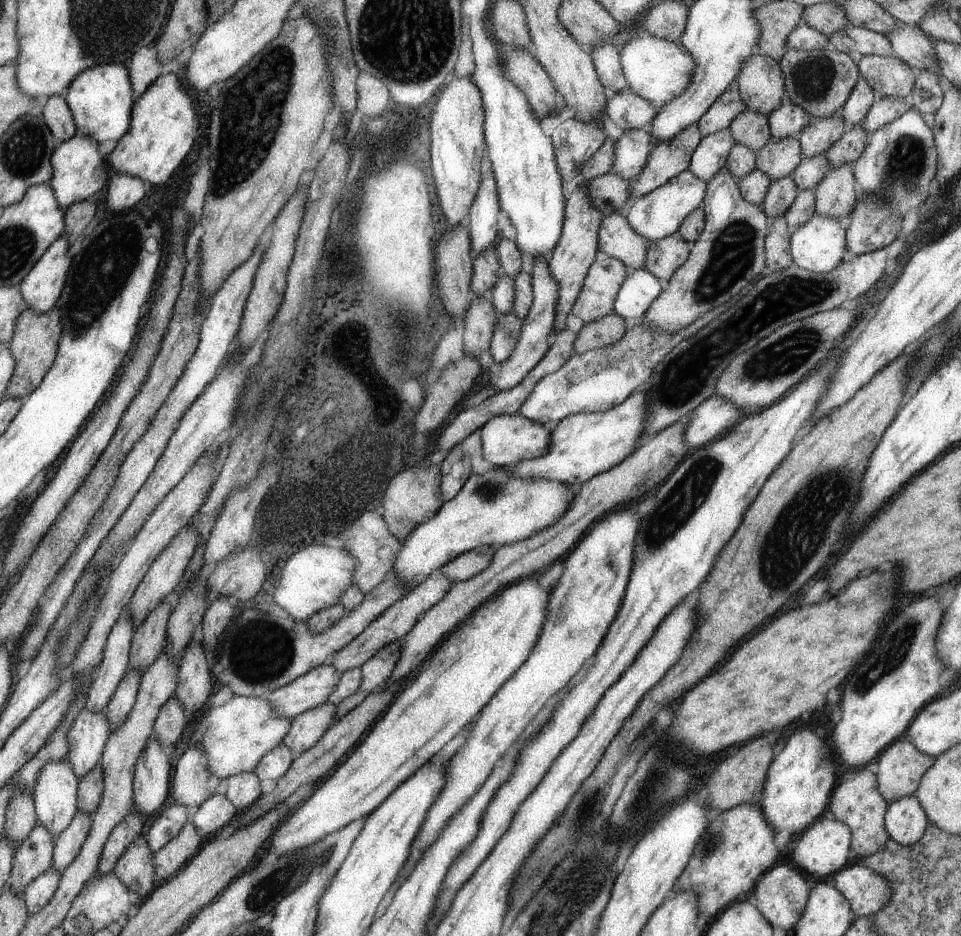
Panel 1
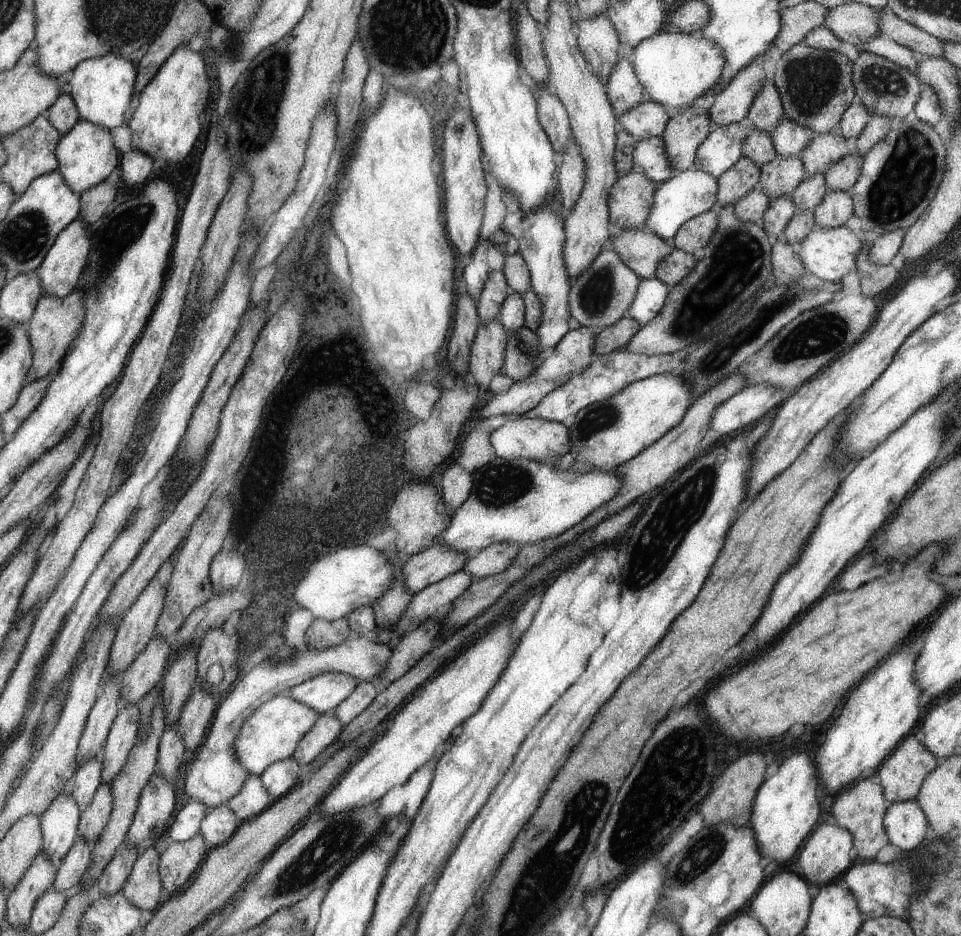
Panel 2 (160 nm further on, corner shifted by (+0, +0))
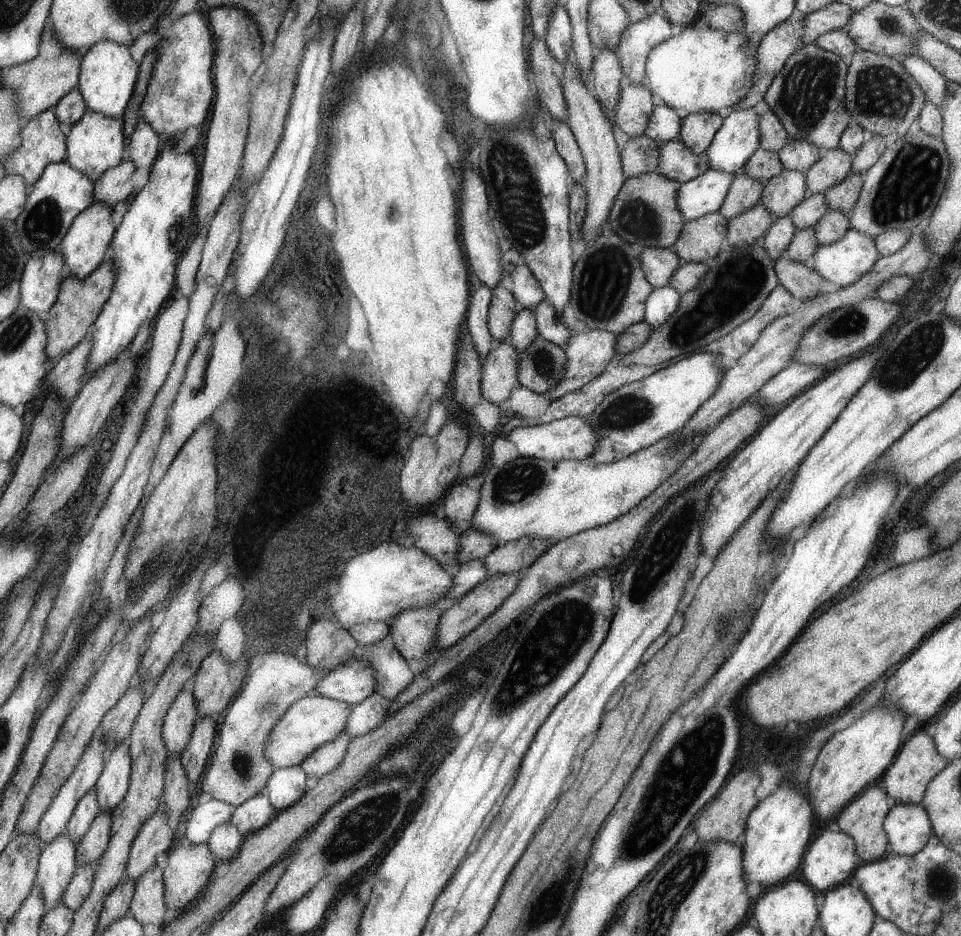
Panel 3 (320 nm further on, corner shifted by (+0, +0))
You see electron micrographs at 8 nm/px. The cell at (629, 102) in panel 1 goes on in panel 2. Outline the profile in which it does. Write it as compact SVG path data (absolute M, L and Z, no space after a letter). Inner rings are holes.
M646 100L619 117L618 127L638 140L661 137L666 130L668 119L663 105Z

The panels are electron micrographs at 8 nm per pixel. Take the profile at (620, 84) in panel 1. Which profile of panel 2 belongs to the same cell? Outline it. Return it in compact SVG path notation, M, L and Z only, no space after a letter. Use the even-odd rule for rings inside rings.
M622 57L616 63L607 80L606 89L617 118L642 102L643 85L639 83L631 60Z

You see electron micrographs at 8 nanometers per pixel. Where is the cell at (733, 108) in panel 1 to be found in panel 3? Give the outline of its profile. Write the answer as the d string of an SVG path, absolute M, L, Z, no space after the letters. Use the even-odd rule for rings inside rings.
M798 9L784 23L768 31L757 43L759 67L757 67L751 91L734 109L753 107L765 98L774 77L784 68L786 61L803 47L803 22L805 14Z

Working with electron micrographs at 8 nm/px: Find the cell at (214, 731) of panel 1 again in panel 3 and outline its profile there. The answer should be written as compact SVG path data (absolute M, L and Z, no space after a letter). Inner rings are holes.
M322 695L301 698L274 725L267 742L267 757L275 769L300 766L318 747L347 732L353 707L347 702Z

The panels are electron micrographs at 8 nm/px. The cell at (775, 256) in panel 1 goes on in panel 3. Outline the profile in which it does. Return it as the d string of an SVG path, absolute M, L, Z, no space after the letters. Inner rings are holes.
M784 256L776 261L779 284L785 286L794 298L801 301L813 299L822 284L822 276L810 265L790 261Z

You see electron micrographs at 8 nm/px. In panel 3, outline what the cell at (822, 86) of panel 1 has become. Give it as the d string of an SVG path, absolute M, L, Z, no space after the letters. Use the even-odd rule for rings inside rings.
M812 43L803 44L786 61L784 68L774 77L768 90L765 92L766 104L782 123L790 139L808 141L810 144L822 147L825 150L838 149L839 140L848 128L848 104L846 101L847 88L844 88L846 64L840 60L836 53L829 53L819 45Z

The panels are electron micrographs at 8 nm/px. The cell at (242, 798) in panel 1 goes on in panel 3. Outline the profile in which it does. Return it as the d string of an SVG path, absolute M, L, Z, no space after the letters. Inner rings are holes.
M260 793L236 807L231 824L246 838L274 820L274 808L266 793Z

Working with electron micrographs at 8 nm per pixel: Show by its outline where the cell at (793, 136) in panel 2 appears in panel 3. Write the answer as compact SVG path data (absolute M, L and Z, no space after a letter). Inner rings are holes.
M790 139L779 152L782 158L783 168L789 171L804 173L820 160L826 150L822 147L810 144L808 141Z

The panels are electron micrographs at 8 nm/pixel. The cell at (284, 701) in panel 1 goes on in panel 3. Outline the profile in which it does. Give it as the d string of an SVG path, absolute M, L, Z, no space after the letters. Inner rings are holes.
M356 659L329 670L315 688L320 695L347 702L352 707L375 693L378 681L375 669Z

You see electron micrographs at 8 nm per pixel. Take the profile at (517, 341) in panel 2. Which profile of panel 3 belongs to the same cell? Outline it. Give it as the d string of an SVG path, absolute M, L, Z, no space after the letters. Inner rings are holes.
M538 337L520 353L518 378L522 387L546 395L561 381L566 367L564 348Z

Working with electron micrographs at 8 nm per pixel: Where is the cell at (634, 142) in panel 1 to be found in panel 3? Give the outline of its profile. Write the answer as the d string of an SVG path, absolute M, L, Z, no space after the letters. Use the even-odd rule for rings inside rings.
M680 140L660 144L657 172L680 184L691 181L710 170L711 162L705 153L695 153Z

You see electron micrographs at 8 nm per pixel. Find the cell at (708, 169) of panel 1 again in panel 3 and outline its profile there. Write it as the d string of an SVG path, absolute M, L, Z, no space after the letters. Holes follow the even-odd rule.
M754 107L734 109L723 119L705 155L712 169L740 172L760 148L760 115Z

